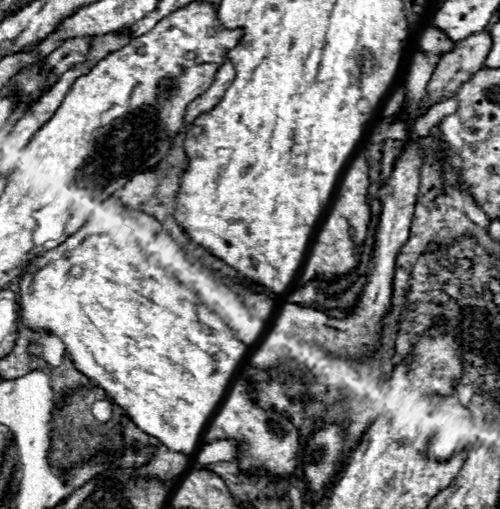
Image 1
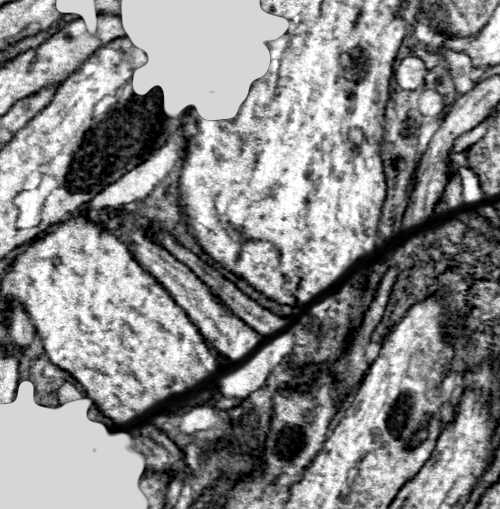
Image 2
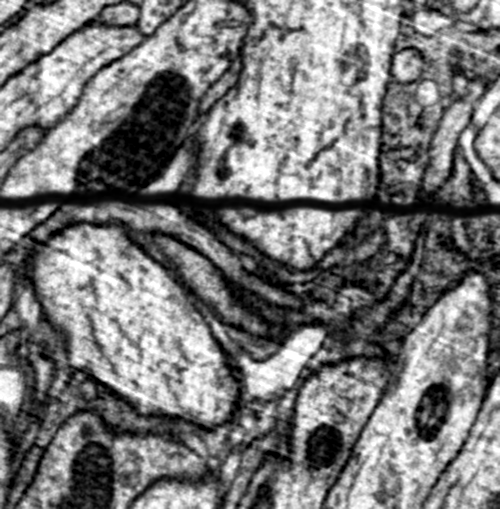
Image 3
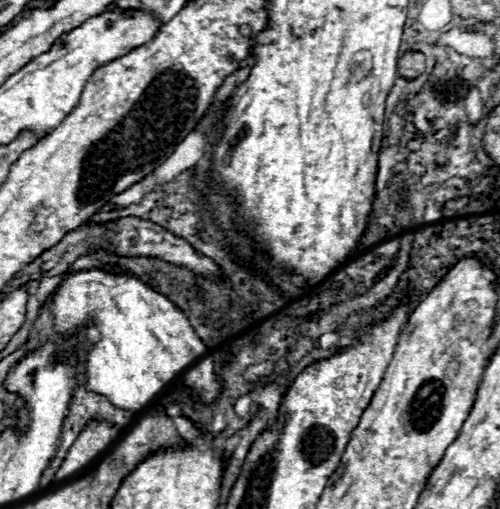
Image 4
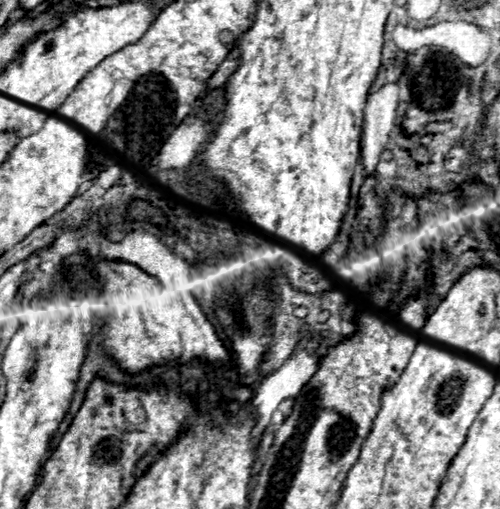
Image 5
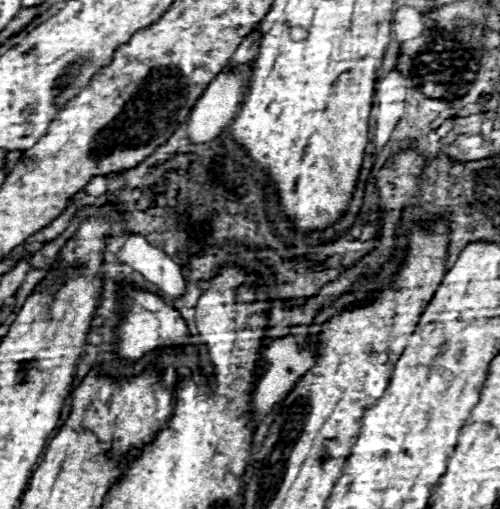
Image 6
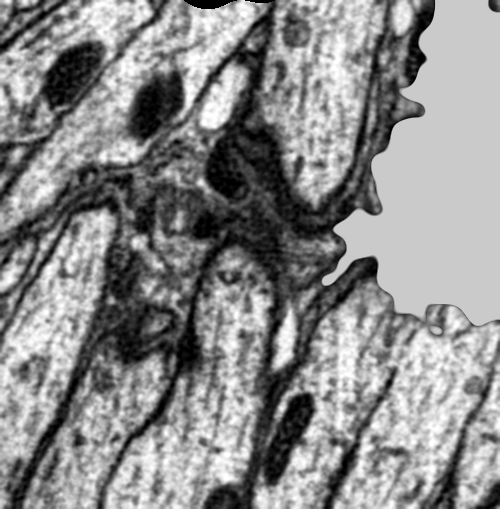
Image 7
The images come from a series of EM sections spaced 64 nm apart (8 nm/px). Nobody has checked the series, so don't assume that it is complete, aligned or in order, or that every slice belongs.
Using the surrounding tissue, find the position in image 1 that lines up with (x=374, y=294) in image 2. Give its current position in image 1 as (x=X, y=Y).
(x=387, y=301)

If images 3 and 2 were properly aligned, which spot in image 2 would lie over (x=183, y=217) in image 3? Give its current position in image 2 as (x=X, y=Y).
(x=178, y=240)

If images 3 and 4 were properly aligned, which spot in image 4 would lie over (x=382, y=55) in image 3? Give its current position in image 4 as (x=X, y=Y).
(x=388, y=57)

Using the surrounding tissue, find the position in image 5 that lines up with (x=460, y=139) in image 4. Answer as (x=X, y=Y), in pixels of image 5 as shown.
(x=443, y=145)

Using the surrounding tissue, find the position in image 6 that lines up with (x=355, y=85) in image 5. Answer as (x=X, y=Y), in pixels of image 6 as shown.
(x=366, y=76)

